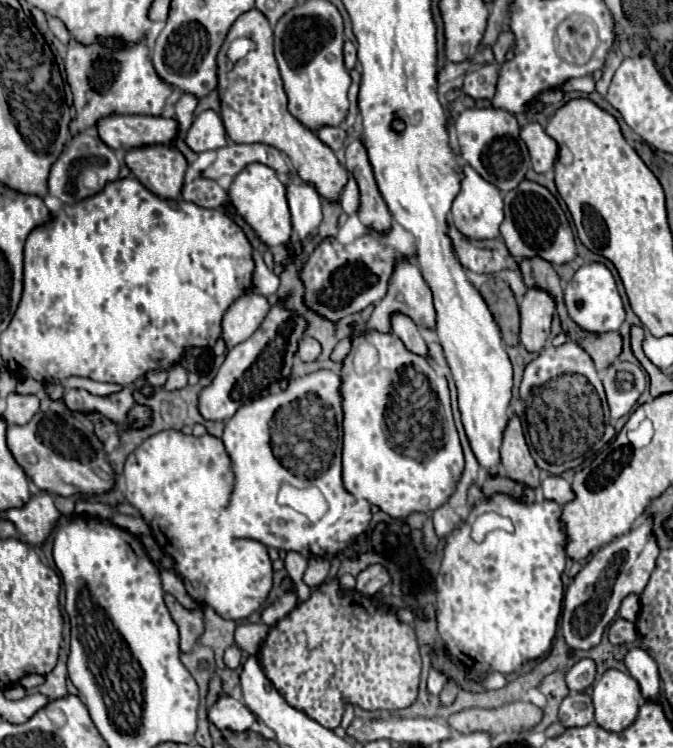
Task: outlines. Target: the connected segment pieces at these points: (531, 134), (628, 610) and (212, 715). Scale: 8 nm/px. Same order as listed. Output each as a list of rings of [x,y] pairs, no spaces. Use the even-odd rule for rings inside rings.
[[[530,122],[522,128],[520,136],[524,138],[528,150],[530,150],[530,158],[532,158],[532,168],[538,174],[550,172],[554,170],[556,158],[558,158],[558,144],[554,138],[550,138],[546,134],[546,130],[538,124],[538,122]]]
[[[628,596],[624,602],[622,602],[622,606],[620,606],[620,618],[624,618],[624,620],[628,620],[628,622],[634,622],[636,620],[636,614],[638,614],[638,610],[640,610],[640,604],[638,604],[638,596]]]
[[[222,694],[218,702],[208,710],[208,720],[220,730],[244,732],[250,730],[250,726],[256,722],[256,716],[240,700]]]

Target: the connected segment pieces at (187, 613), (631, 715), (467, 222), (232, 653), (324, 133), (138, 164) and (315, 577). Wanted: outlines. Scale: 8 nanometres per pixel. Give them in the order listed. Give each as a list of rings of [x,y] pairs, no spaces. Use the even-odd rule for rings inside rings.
[[[166,594],[164,600],[180,630],[180,650],[190,652],[204,630],[204,616],[200,610],[186,610],[184,606],[180,606],[172,594]]]
[[[606,670],[604,676],[594,684],[592,702],[596,722],[610,732],[620,732],[634,722],[642,694],[638,682],[630,674]]]
[[[464,164],[464,182],[460,188],[460,194],[454,198],[452,204],[452,220],[456,224],[456,228],[472,240],[486,240],[486,238],[498,238],[500,236],[500,224],[504,220],[504,202],[502,202],[502,194],[496,186],[492,186],[490,182],[486,182],[480,174],[476,174],[476,170],[472,170],[472,166]]]
[[[232,644],[224,654],[224,662],[228,668],[238,668],[242,664],[242,660],[244,660],[244,652],[236,644]]]
[[[322,126],[320,130],[316,130],[316,136],[334,152],[340,152],[346,144],[346,132],[342,126]]]
[[[166,144],[132,148],[126,152],[124,162],[152,194],[168,200],[180,196],[188,162],[178,148]]]
[[[312,558],[308,562],[308,570],[304,574],[304,582],[308,586],[318,586],[328,576],[328,570],[330,570],[330,562],[328,560],[324,560],[324,558]]]

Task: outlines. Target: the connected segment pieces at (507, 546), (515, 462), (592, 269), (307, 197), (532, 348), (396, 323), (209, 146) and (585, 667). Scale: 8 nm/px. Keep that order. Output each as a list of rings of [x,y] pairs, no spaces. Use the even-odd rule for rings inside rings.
[[[494,494],[490,498],[482,498],[472,508],[470,518],[462,522],[446,540],[440,572],[434,578],[438,634],[448,644],[448,650],[460,650],[460,654],[470,656],[482,672],[512,674],[524,662],[542,658],[552,646],[564,596],[560,574],[564,572],[568,558],[564,530],[560,530],[560,514],[562,508],[546,498],[542,502],[526,504],[508,494]],[[490,510],[508,516],[516,532],[502,534],[502,538],[486,538],[482,544],[478,544],[470,538],[472,516],[476,520],[476,516]]]
[[[518,414],[510,416],[508,426],[504,430],[500,460],[502,460],[502,466],[504,466],[508,478],[512,478],[516,482],[524,482],[526,486],[538,488],[538,484],[540,484],[538,466],[534,464],[534,458],[530,456]]]
[[[600,262],[586,264],[572,276],[572,280],[564,288],[564,304],[566,304],[568,316],[582,330],[588,330],[588,332],[610,332],[610,330],[616,332],[616,330],[620,330],[620,326],[626,318],[624,304],[618,294],[618,288],[616,288],[616,280],[614,280],[612,272]]]
[[[308,182],[302,184],[286,184],[286,194],[288,194],[288,204],[292,212],[292,238],[288,246],[292,250],[300,250],[302,240],[318,228],[322,222],[322,204],[320,204],[320,194],[316,188]]]
[[[528,288],[520,302],[520,342],[528,352],[540,352],[550,338],[550,322],[556,314],[556,300],[542,288]]]
[[[394,314],[394,318],[392,318],[392,330],[396,332],[396,336],[404,342],[404,346],[410,352],[414,352],[414,354],[418,354],[422,358],[428,358],[428,344],[424,340],[422,332],[418,330],[418,326],[408,316]]]
[[[206,110],[200,116],[196,116],[186,134],[186,144],[196,154],[226,146],[226,130],[220,122],[220,116],[212,110]]]
[[[582,658],[566,672],[566,684],[574,692],[582,692],[588,686],[592,686],[596,678],[596,662],[590,658]]]

